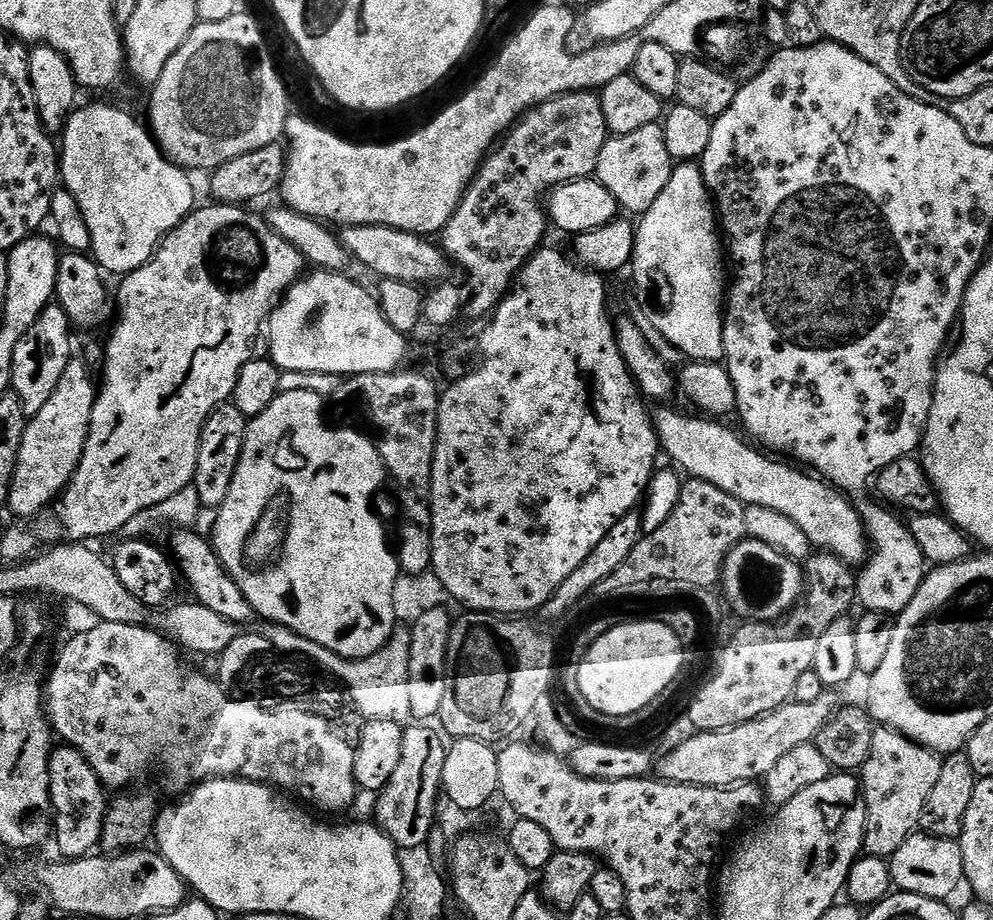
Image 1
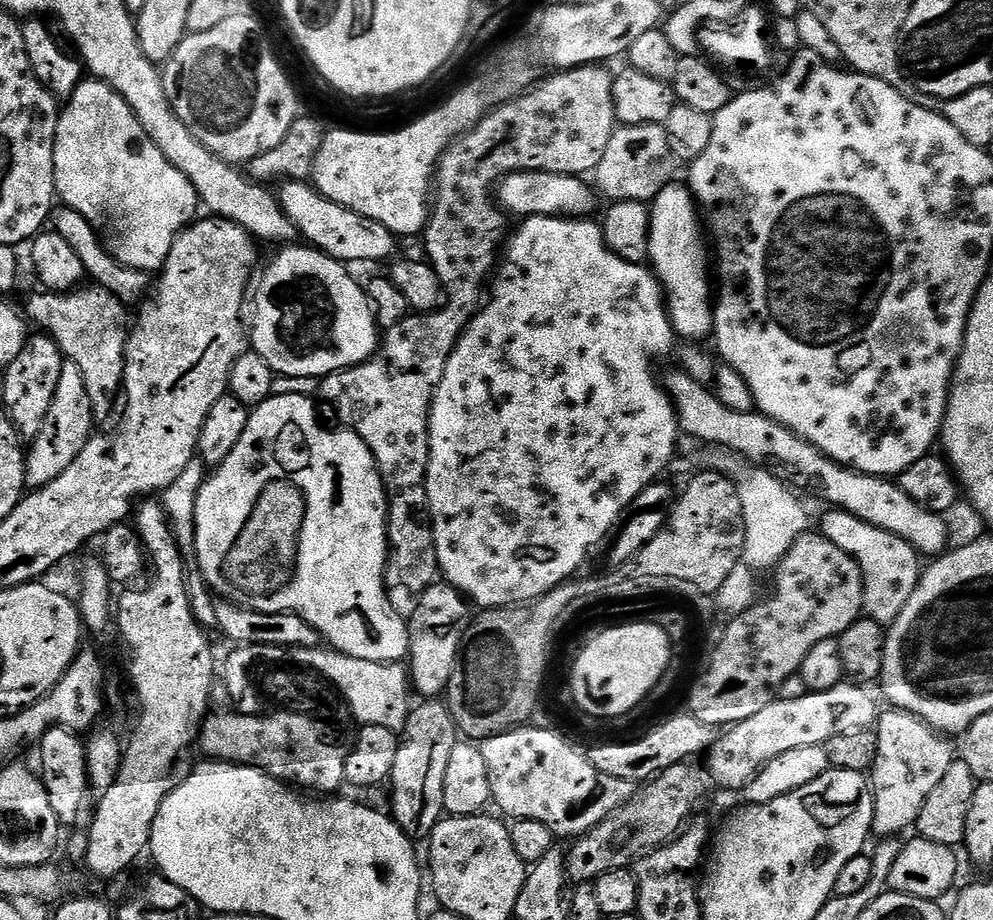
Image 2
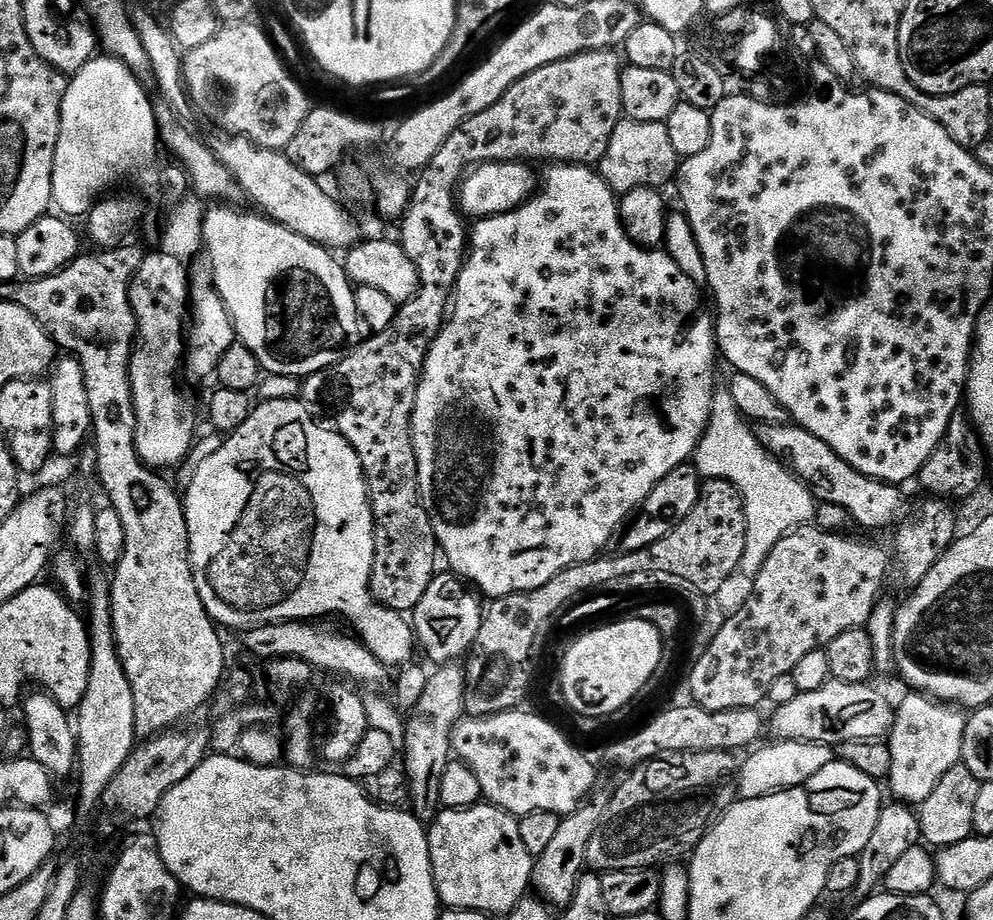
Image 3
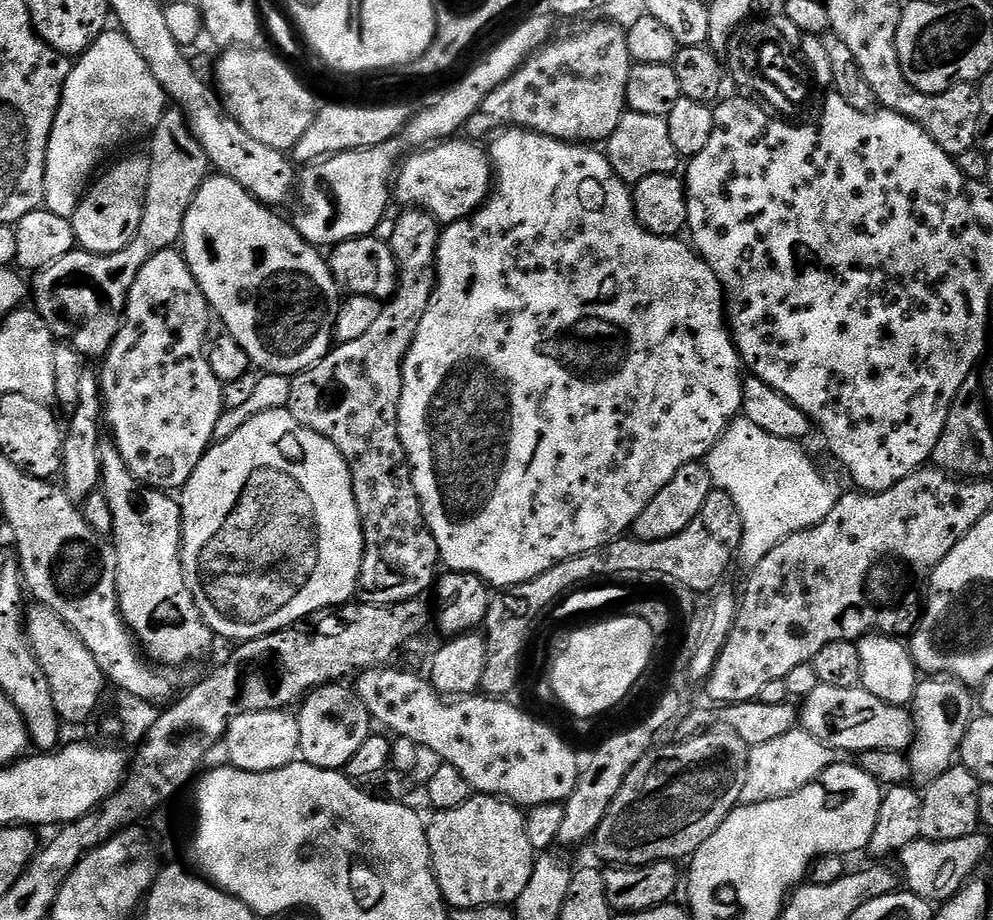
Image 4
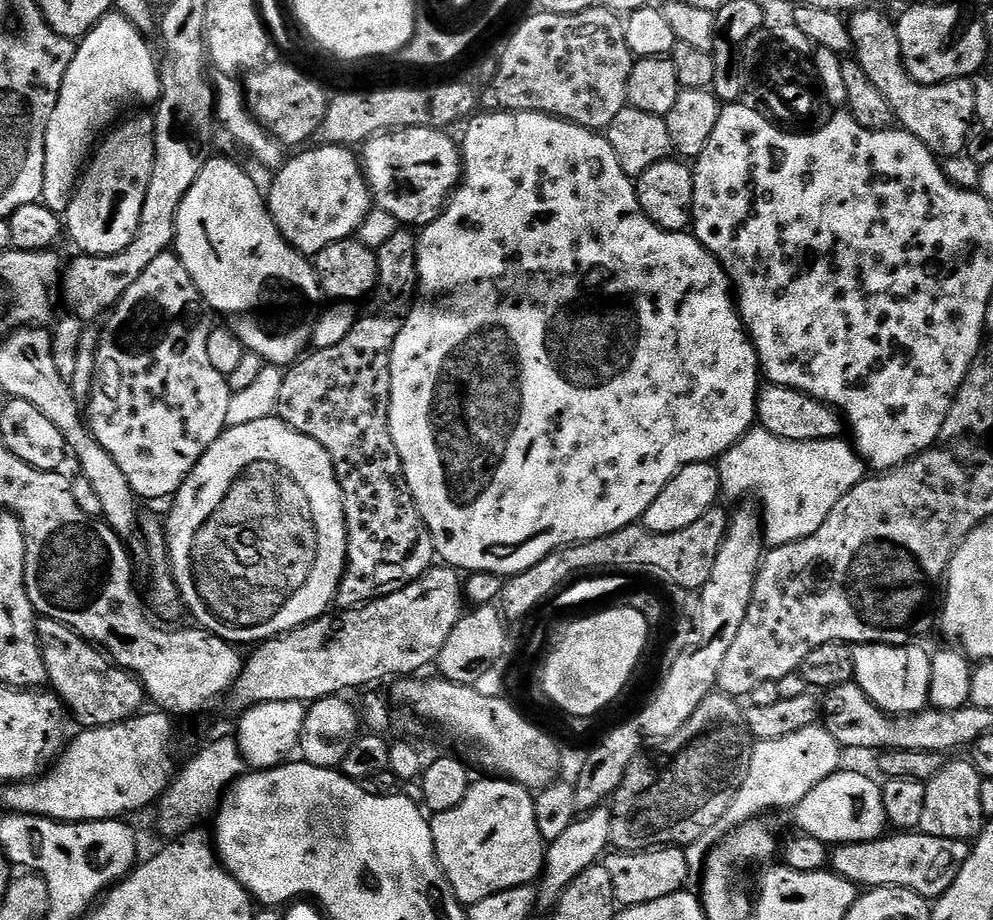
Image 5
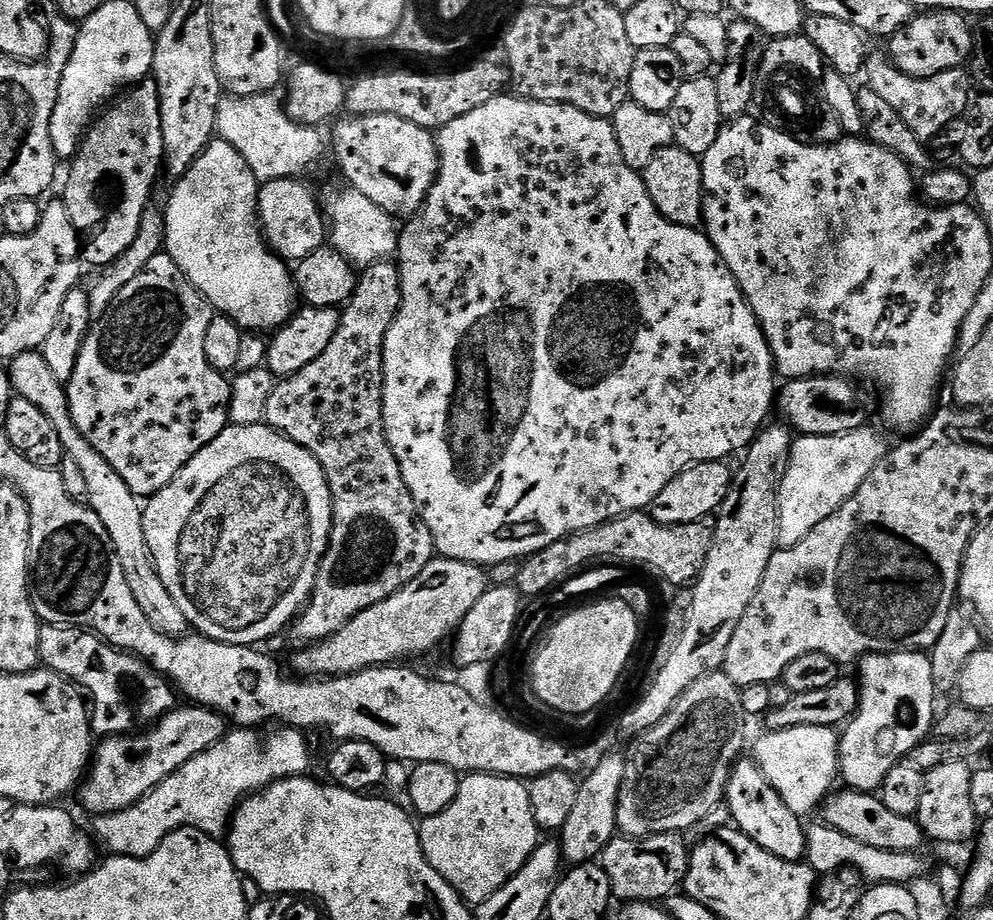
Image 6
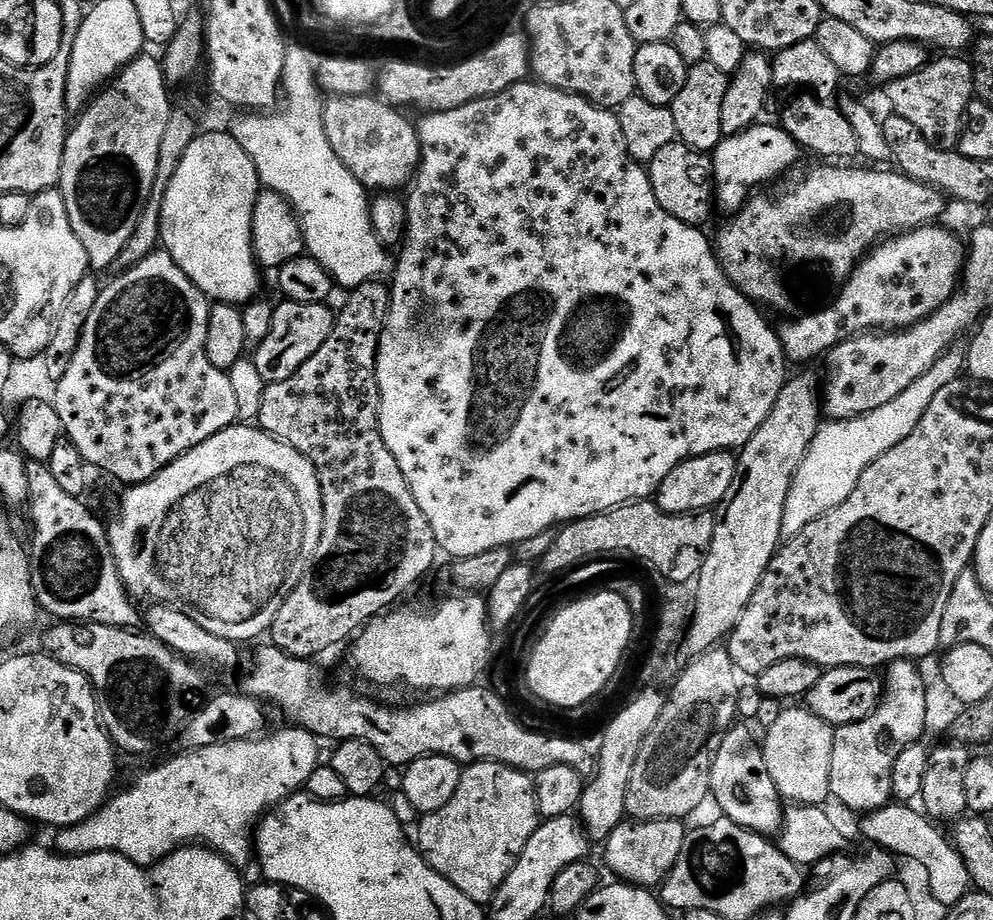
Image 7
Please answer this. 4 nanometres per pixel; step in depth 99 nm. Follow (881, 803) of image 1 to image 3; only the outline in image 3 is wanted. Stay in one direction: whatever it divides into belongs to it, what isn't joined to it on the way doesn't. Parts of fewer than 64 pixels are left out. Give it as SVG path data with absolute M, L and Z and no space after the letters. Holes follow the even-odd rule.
M908 694L901 704L897 703L892 718L892 731L886 737L890 750L890 770L886 788L893 792L895 799L905 806L918 806L930 798L934 786L949 772L953 766L961 763L962 738L966 734L966 716L959 707L937 702L923 694Z

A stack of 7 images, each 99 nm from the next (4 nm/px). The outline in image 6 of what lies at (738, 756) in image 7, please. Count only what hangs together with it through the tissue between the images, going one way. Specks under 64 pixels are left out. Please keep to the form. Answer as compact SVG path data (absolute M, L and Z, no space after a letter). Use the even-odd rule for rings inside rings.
M741 758L737 760L732 768L728 779L728 790L726 793L726 807L731 823L740 831L745 832L762 850L774 854L783 860L795 860L797 862L805 859L808 850L808 833L805 821L770 786L766 774L756 765L755 759Z

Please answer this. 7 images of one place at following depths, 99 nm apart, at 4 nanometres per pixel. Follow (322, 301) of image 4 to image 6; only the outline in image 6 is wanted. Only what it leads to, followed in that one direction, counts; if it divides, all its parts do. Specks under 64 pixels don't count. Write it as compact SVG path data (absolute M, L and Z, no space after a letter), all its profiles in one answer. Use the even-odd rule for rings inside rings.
M213 139L204 147L194 166L190 166L188 173L179 177L175 184L176 189L164 208L164 248L168 256L174 258L182 274L186 274L189 282L207 298L217 313L229 316L237 326L249 333L275 333L297 311L298 293L289 265L268 247L268 241L260 231L260 184L246 158L242 158L242 154L234 150L230 142Z

